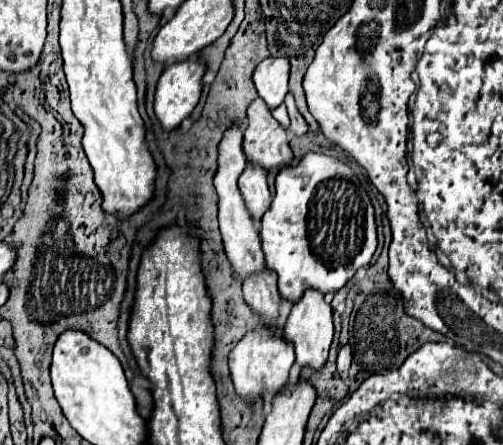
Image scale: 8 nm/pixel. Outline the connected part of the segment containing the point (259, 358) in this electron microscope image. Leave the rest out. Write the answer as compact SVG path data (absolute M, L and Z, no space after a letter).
M259 327L255 331L249 331L235 345L235 349L229 355L229 369L231 369L235 389L243 399L263 397L265 401L269 401L287 385L289 369L293 361L295 361L295 353L291 351L291 347L287 347L287 343L283 343L283 329L271 335L267 327Z

